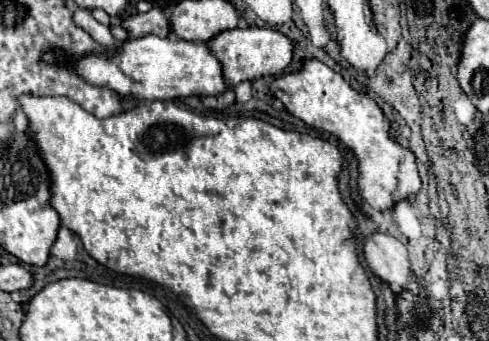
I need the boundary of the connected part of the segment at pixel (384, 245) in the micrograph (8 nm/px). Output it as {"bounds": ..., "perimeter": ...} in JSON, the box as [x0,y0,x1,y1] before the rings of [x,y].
{"bounds":[364,233,420,295],"perimeter":[[[374,233],[364,243],[364,257],[370,269],[390,285],[390,289],[398,295],[400,291],[408,291],[412,295],[420,293],[418,277],[412,273],[410,257],[406,247],[384,233]]]}

